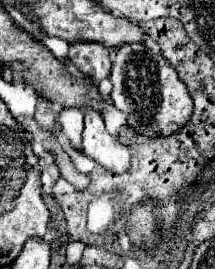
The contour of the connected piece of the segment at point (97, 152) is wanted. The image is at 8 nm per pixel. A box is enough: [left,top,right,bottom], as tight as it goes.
[82,107,130,173]

